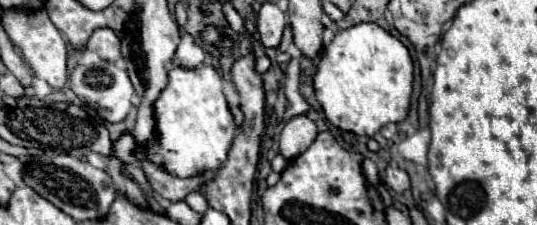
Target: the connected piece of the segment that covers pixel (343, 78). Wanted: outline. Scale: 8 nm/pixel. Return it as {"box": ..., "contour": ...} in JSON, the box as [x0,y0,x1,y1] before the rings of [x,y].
{"box":[314,24,412,136],"contour":[[[356,24],[336,32],[314,76],[316,98],[326,118],[340,130],[374,136],[390,122],[402,122],[412,94],[412,58],[408,48],[378,24]]]}

